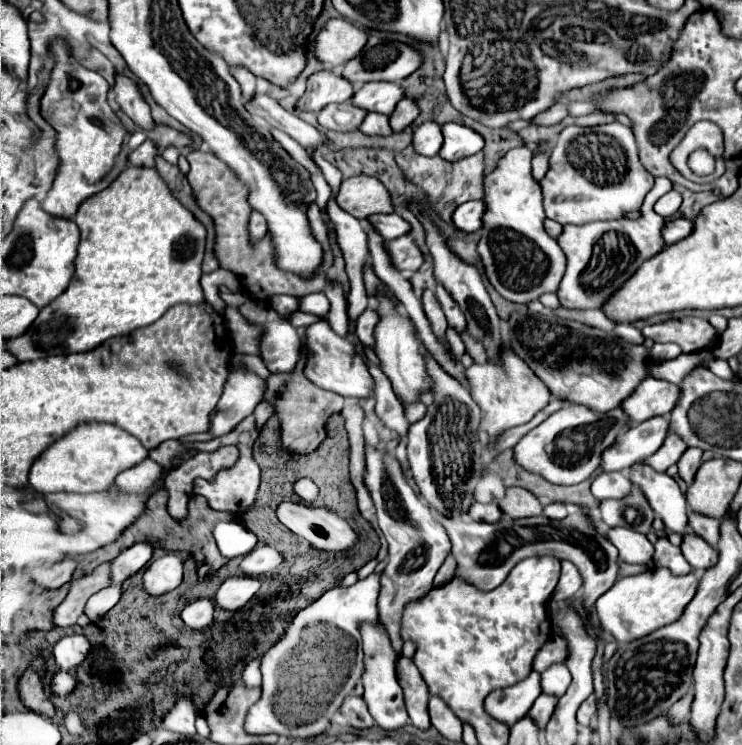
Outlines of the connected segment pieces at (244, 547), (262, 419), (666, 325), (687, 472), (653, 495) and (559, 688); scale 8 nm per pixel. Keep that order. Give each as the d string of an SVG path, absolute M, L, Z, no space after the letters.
M231 520L231 522L219 522L215 526L215 540L219 546L219 552L225 558L237 558L237 556L245 556L249 554L255 544L257 544L257 536L247 530L241 522Z
M262 402L253 412L255 418L255 424L257 426L258 433L261 431L261 427L271 417L274 409L274 404L270 402Z
M697 316L671 318L661 324L645 326L643 336L653 338L653 342L675 342L685 354L713 350L713 346L717 346L717 330L709 320Z
M689 448L689 450L681 456L681 460L677 462L677 466L679 466L679 476L681 476L681 480L683 480L685 484L691 484L691 482L693 482L695 474L697 474L697 470L699 470L699 466L701 466L701 454L703 454L703 450L699 450L699 448Z
M647 464L631 466L629 470L631 482L641 488L649 506L657 516L665 522L665 526L673 532L683 532L687 526L687 506L685 496L681 494L677 482L665 472L657 472Z
M553 664L541 674L541 688L545 694L563 696L571 684L571 674L565 664Z

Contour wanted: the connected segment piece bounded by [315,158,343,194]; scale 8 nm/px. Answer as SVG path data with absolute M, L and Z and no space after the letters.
M317 158L317 160L315 160L315 164L321 168L321 172L323 172L325 180L327 180L327 182L329 182L329 186L333 188L333 194L337 194L337 186L339 186L339 182L343 180L343 176L341 176L339 168L337 168L337 166L333 166L331 162L323 160L323 158Z

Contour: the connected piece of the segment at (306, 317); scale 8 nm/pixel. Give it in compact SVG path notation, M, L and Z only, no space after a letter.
M302 311L294 312L291 315L291 320L289 321L292 326L295 328L307 328L311 324L317 322L319 320L319 316L315 316L312 314L307 314Z

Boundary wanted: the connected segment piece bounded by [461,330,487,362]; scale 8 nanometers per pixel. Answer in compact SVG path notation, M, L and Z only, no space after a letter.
M461 330L461 338L463 338L463 342L465 342L467 352L473 356L475 362L485 362L485 360L487 360L485 344L483 344L479 338L473 338L467 330Z

